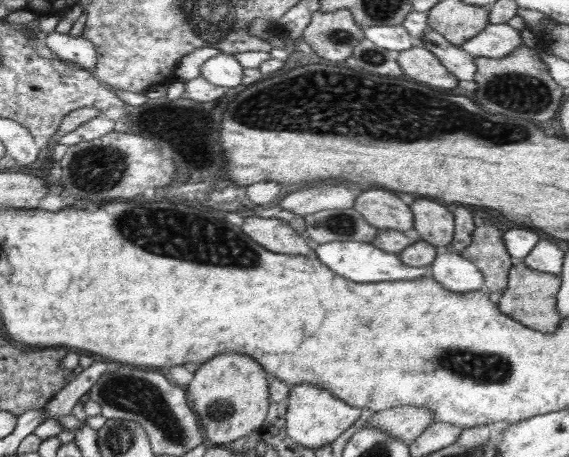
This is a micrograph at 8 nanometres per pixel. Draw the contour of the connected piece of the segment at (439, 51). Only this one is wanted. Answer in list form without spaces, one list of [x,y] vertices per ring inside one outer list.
[[[430,28],[424,30],[418,46],[430,50],[438,60],[458,79],[473,80],[476,74],[474,57],[468,54],[461,46],[448,42],[442,34]]]

